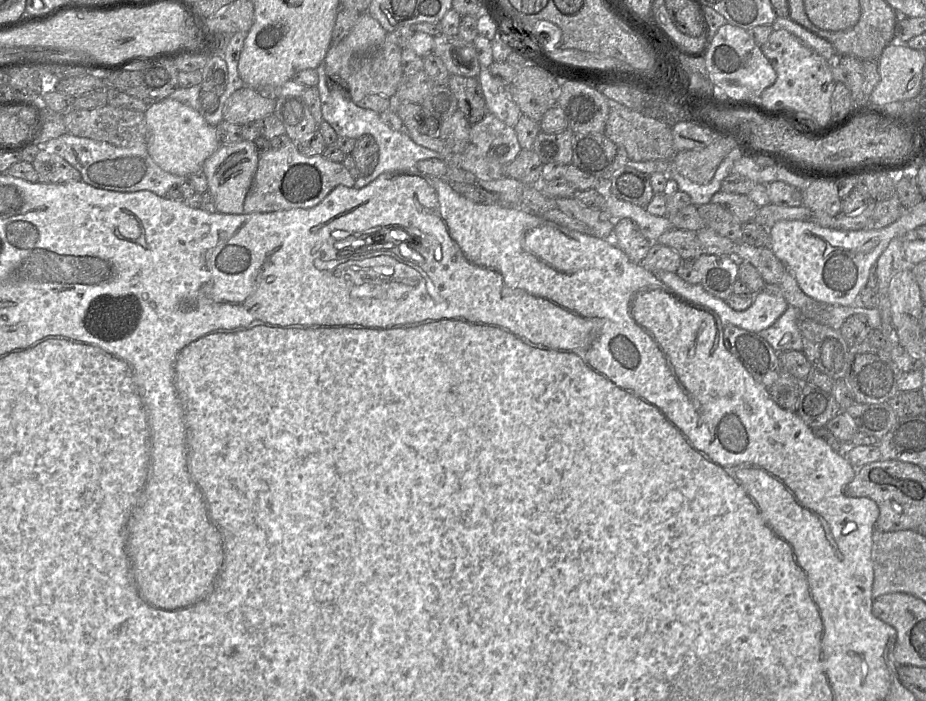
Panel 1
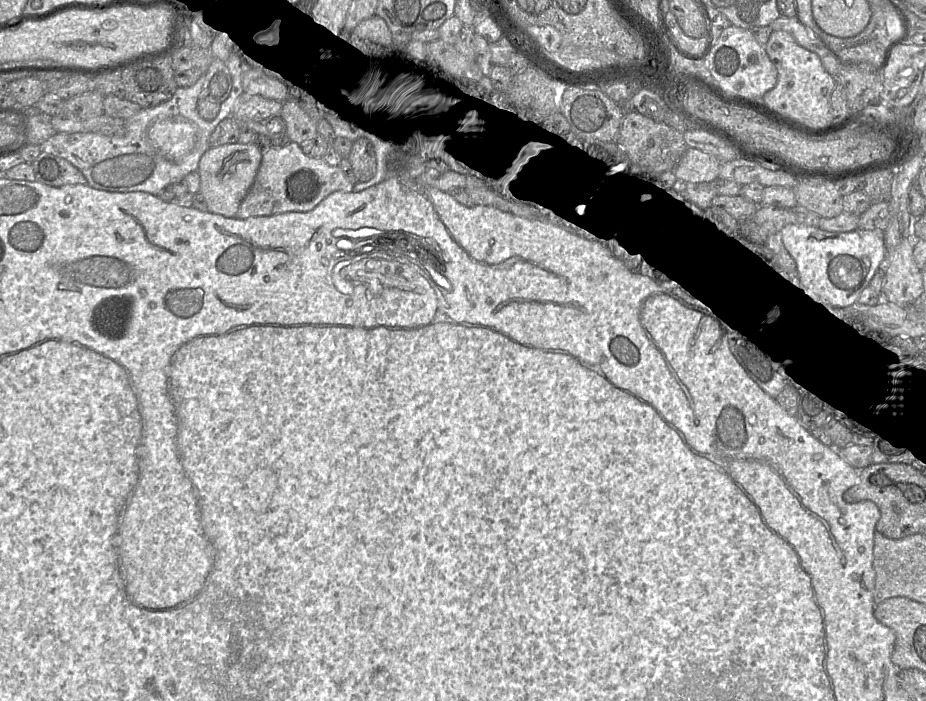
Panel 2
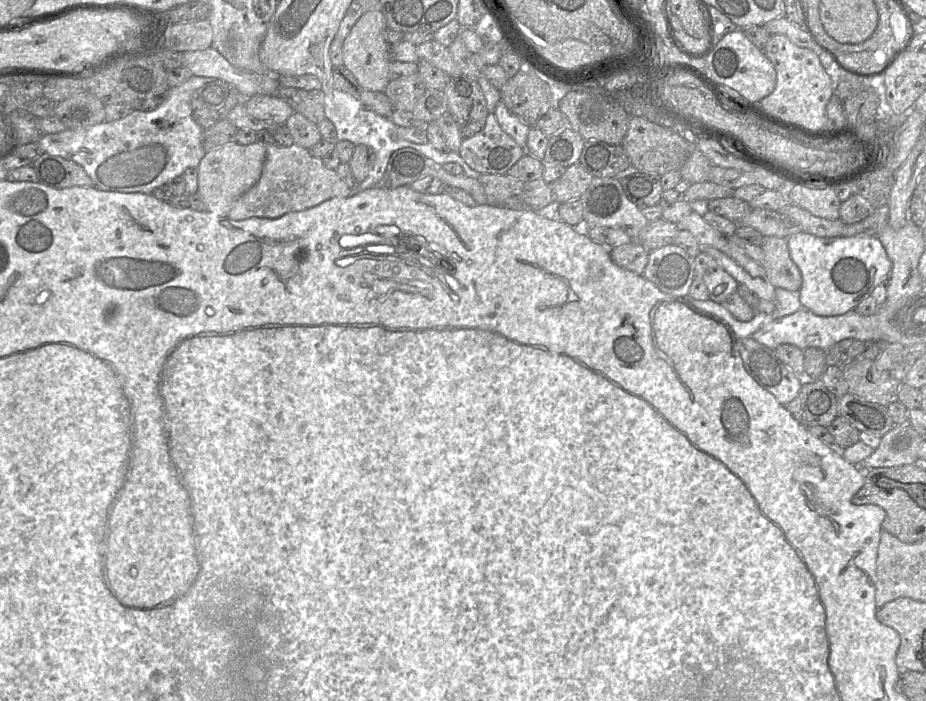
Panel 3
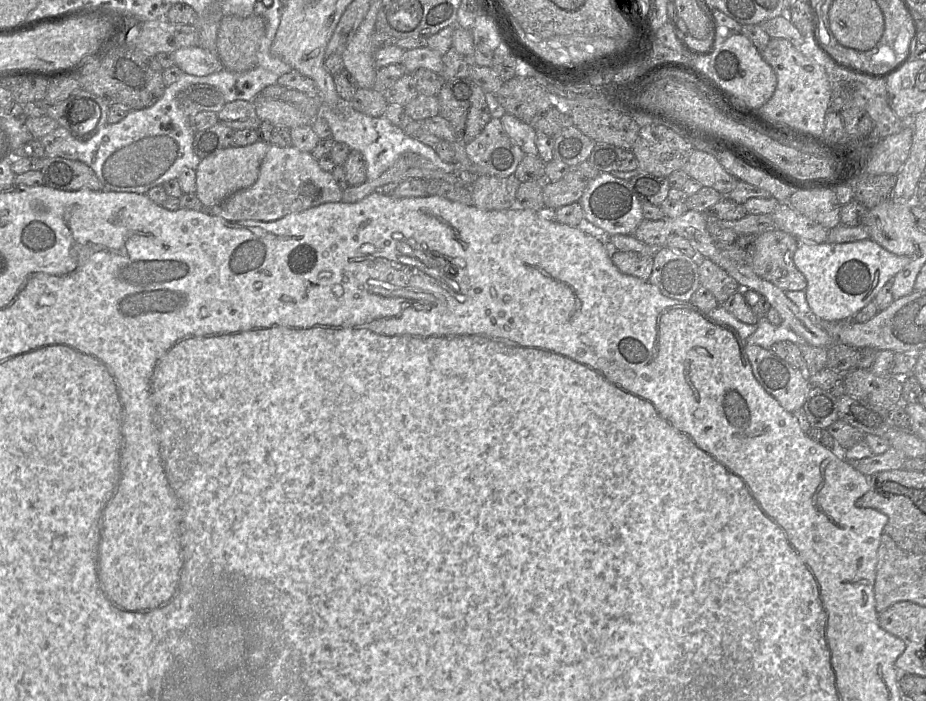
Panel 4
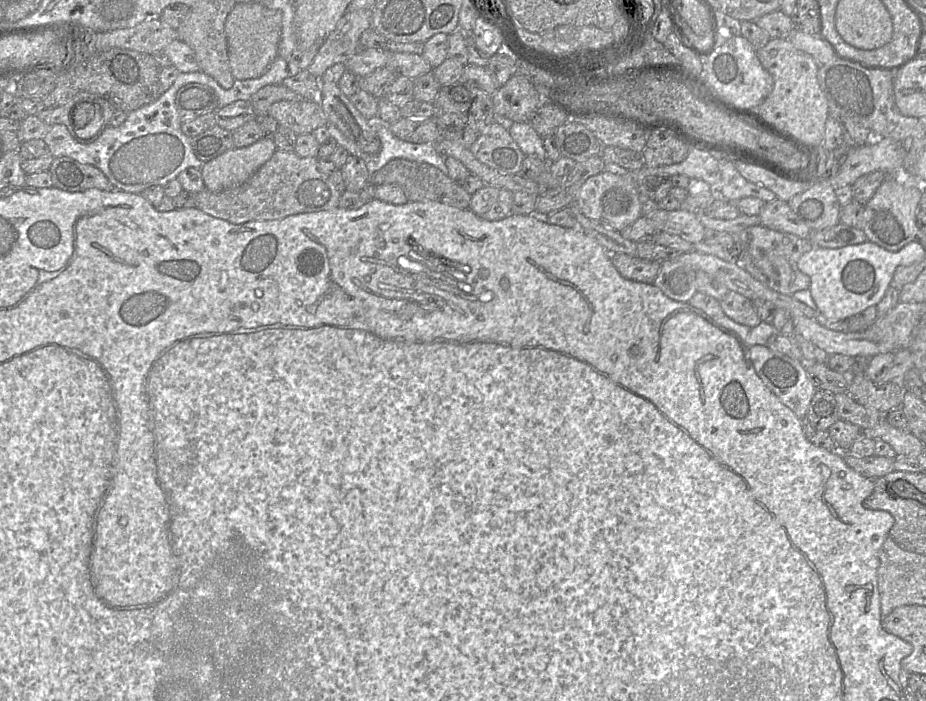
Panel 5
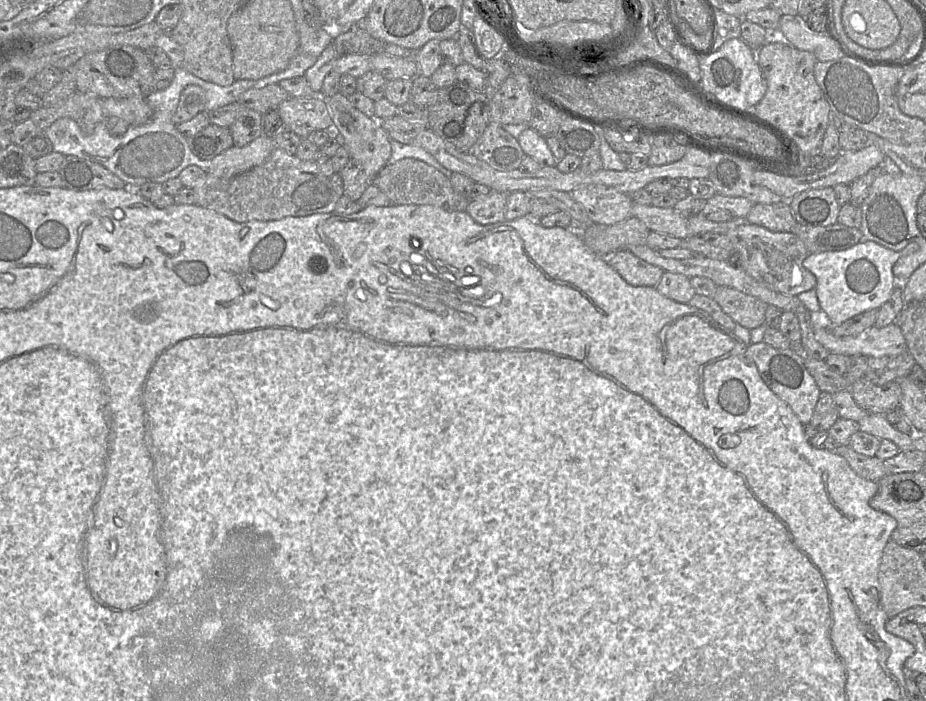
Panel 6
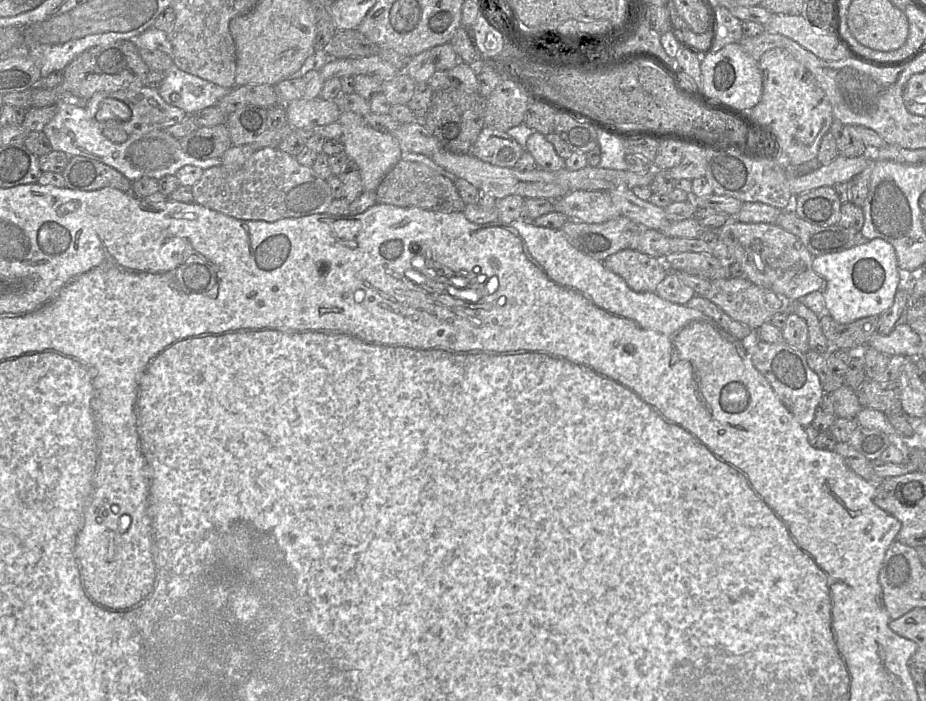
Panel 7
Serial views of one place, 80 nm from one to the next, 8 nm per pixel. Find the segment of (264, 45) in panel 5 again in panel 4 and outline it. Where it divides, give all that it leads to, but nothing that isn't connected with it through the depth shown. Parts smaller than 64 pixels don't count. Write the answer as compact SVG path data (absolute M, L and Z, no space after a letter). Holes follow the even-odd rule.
M259 15L223 16L217 36L217 54L229 71L241 73L257 67L257 51L266 33L266 20Z

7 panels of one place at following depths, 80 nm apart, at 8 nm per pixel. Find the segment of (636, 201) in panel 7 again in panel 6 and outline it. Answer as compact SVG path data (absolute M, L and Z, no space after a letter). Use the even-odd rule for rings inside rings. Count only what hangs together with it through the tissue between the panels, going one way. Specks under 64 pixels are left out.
M633 202L631 216L641 220L650 231L667 234L679 239L689 237L687 219L673 208L641 205Z

